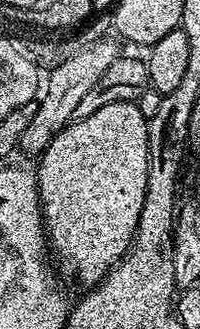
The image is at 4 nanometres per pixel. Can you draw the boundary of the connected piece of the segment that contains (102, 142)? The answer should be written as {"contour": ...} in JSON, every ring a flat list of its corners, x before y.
{"contour":[[113,102,89,114,89,118,72,120,38,157,39,203,47,243,50,251,54,255,56,252,60,262,69,271,75,272,76,278,86,286,100,284,107,273,126,256,131,241,135,239,149,174,147,122,138,103]]}

